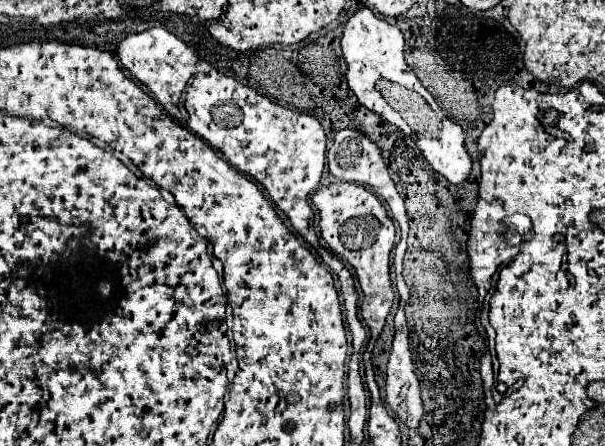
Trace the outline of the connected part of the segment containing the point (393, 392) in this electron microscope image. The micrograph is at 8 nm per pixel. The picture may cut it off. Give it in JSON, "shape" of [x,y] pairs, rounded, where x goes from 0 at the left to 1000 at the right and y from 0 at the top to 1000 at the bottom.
{"shape":[[[653,626],[653,639],[660,659],[658,702],[655,702],[655,751],[651,751],[651,769],[648,769],[648,791],[641,805],[638,827],[638,863],[636,863],[636,897],[645,917],[651,922],[651,930],[674,957],[674,962],[688,962],[694,939],[698,939],[698,895],[694,895],[694,854],[684,841],[681,827],[681,791],[678,791],[678,769],[674,769],[674,729],[668,715],[668,684],[678,670],[678,648],[671,639],[668,626]]]}

